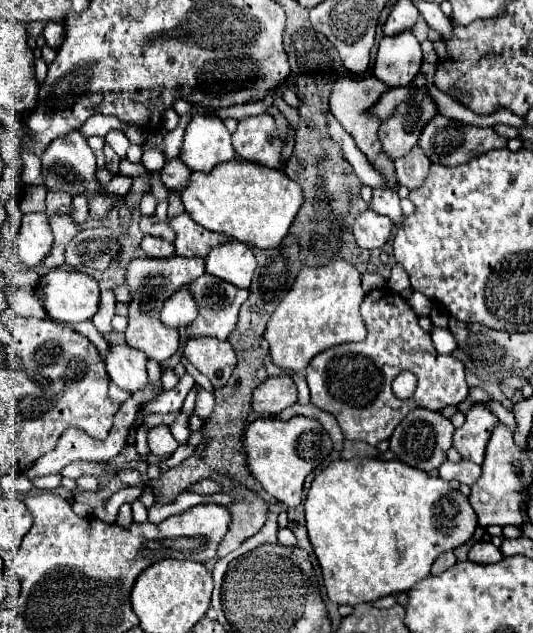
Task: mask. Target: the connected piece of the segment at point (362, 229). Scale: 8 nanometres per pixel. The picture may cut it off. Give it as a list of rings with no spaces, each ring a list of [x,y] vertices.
[[[373,210],[361,212],[353,224],[353,234],[355,234],[357,244],[369,250],[381,248],[389,240],[391,230],[393,230],[391,220]]]

